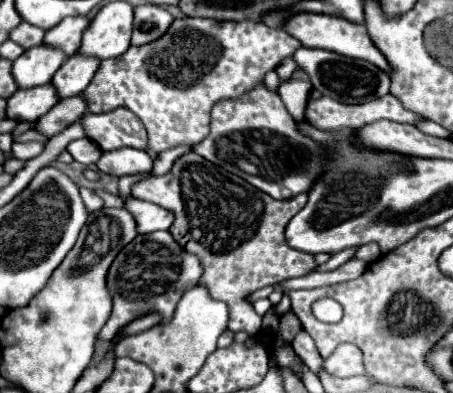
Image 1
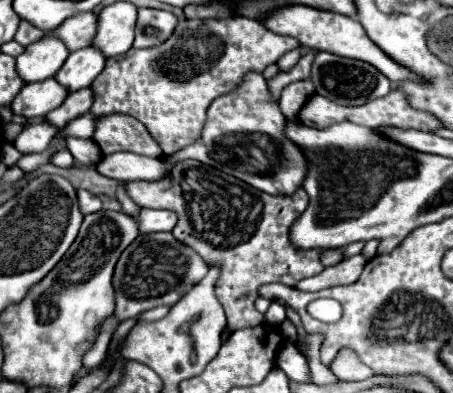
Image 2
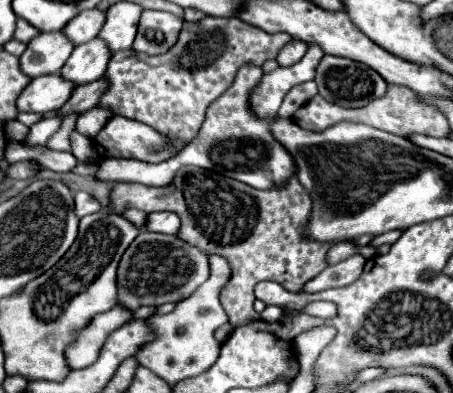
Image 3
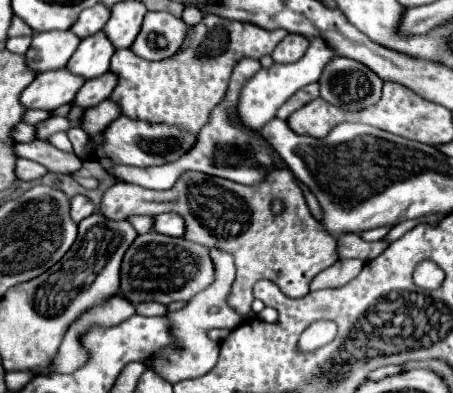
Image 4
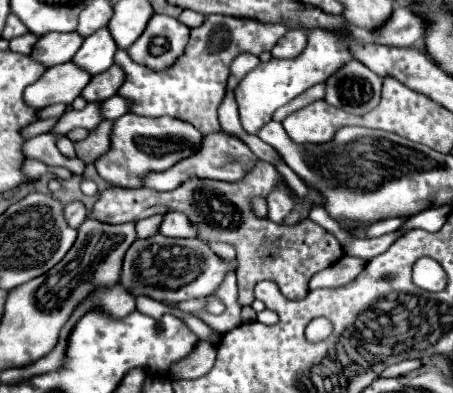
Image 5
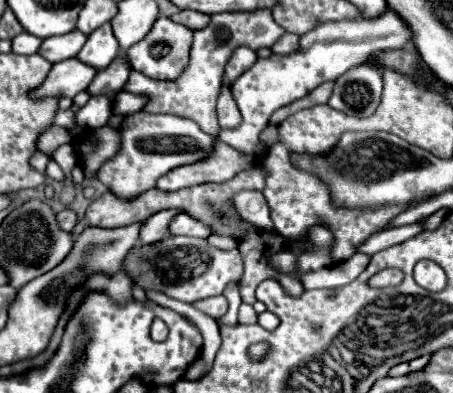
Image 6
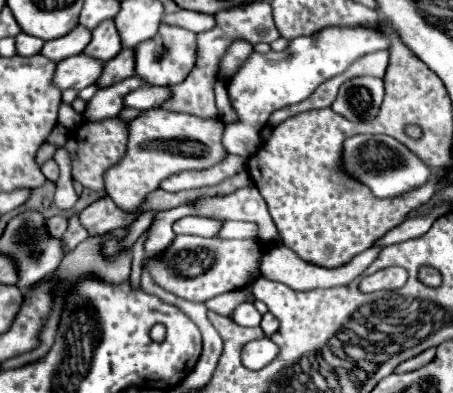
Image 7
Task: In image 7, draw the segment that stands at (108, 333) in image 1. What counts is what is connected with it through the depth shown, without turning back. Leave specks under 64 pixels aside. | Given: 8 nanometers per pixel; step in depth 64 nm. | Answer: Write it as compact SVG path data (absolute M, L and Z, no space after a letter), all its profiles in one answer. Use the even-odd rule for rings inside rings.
M176 236L172 246L156 260L148 260L148 270L156 284L162 288L192 300L206 302L218 294L242 290L250 284L252 276L258 274L262 256L262 244L254 240L220 240L200 236Z

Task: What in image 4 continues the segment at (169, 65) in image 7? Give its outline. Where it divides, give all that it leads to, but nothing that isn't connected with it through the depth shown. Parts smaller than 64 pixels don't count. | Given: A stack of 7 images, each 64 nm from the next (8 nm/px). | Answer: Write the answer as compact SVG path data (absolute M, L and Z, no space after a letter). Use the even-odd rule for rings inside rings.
M148 12L132 52L144 60L166 60L180 50L188 26L168 12Z

